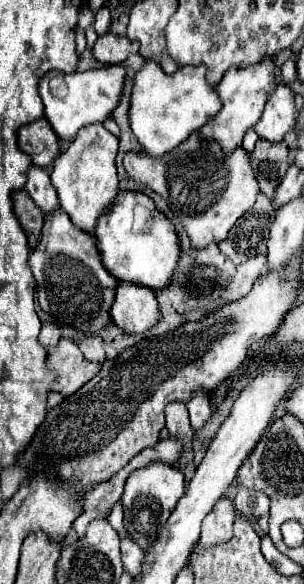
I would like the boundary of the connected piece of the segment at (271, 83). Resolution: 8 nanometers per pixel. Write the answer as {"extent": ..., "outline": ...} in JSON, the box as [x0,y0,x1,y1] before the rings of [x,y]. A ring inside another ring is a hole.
{"extent":[201,57,277,153],"outline":[[[271,57],[261,59],[259,63],[251,63],[251,65],[243,65],[243,67],[231,67],[221,83],[217,85],[217,93],[223,101],[221,111],[205,125],[201,127],[201,137],[207,141],[217,141],[221,143],[225,153],[231,153],[235,147],[241,145],[243,135],[247,129],[255,127],[255,123],[261,119],[263,115],[263,107],[269,99],[269,93],[275,91],[277,87],[277,79],[275,79],[275,63]]]}

